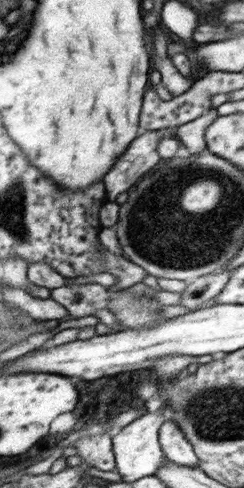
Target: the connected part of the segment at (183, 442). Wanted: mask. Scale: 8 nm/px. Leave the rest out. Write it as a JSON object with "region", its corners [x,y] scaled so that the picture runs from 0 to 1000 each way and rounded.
{"region":[[[672,855],[648,879],[648,906],[680,941],[750,957],[807,957],[807,934],[783,910],[738,887],[709,861]]]}

